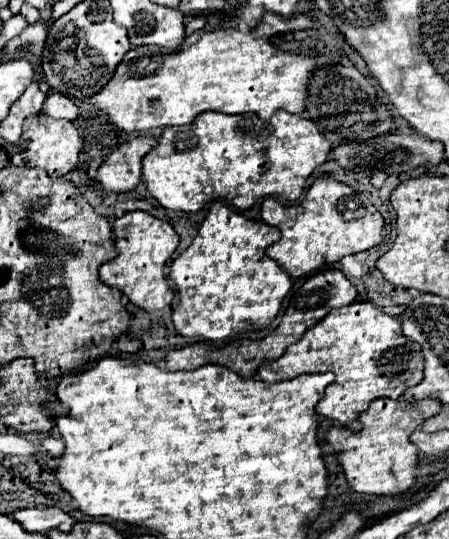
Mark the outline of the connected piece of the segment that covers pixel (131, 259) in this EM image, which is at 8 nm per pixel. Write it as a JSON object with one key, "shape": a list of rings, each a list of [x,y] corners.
{"shape":[[[144,211],[124,213],[114,221],[112,229],[118,257],[98,269],[100,279],[110,287],[120,289],[136,307],[144,311],[158,311],[166,307],[172,301],[174,291],[166,283],[164,263],[178,247],[178,233],[172,229],[170,223],[160,221]]]}

